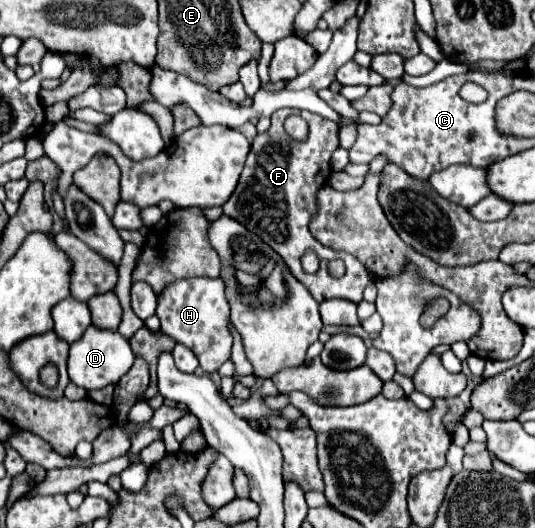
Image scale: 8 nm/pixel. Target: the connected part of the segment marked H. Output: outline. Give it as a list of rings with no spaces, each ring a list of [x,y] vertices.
[[[183,278],[167,284],[157,294],[157,312],[161,320],[161,332],[181,342],[199,358],[199,366],[205,372],[215,372],[231,358],[231,332],[229,332],[229,304],[223,294],[221,278]]]

